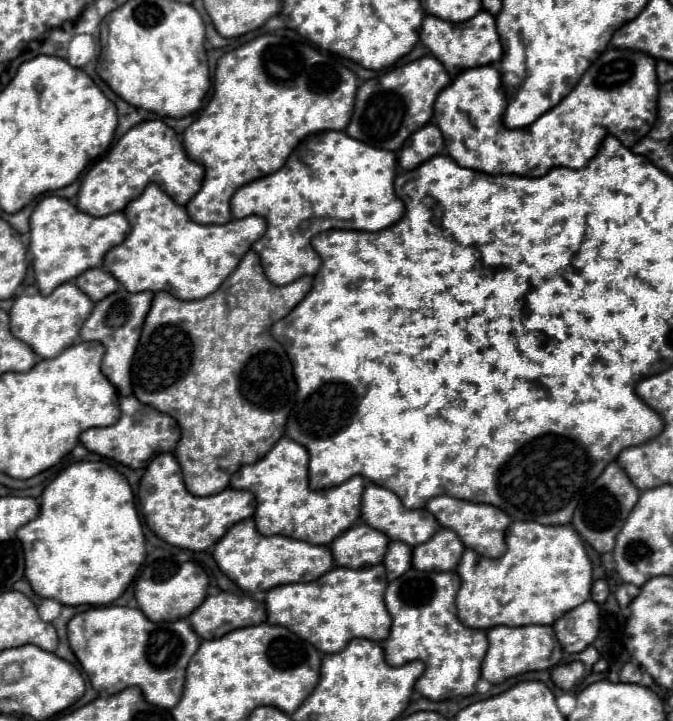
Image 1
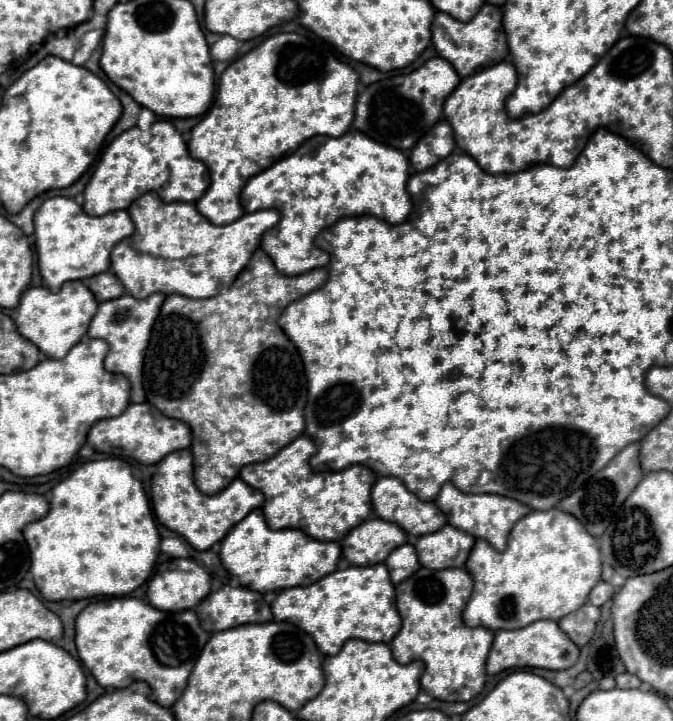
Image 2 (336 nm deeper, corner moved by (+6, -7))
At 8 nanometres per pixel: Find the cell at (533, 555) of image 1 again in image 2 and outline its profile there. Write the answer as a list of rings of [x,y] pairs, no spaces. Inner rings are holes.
[[[533,510],[523,516],[509,534],[509,544],[503,552],[495,550],[487,540],[477,540],[473,552],[465,564],[471,572],[475,586],[463,612],[467,626],[483,626],[489,630],[515,630],[525,628],[537,620],[559,620],[575,612],[587,602],[591,588],[601,580],[601,552],[597,540],[585,530],[585,526],[569,512],[559,510]]]

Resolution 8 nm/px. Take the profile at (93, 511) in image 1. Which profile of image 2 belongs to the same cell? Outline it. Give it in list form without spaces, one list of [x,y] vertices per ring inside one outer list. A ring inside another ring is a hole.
[[[121,458],[93,460],[79,466],[53,488],[51,510],[45,518],[25,526],[23,536],[31,552],[31,574],[45,600],[81,600],[95,596],[127,596],[154,573],[159,556],[159,532],[143,484]]]

